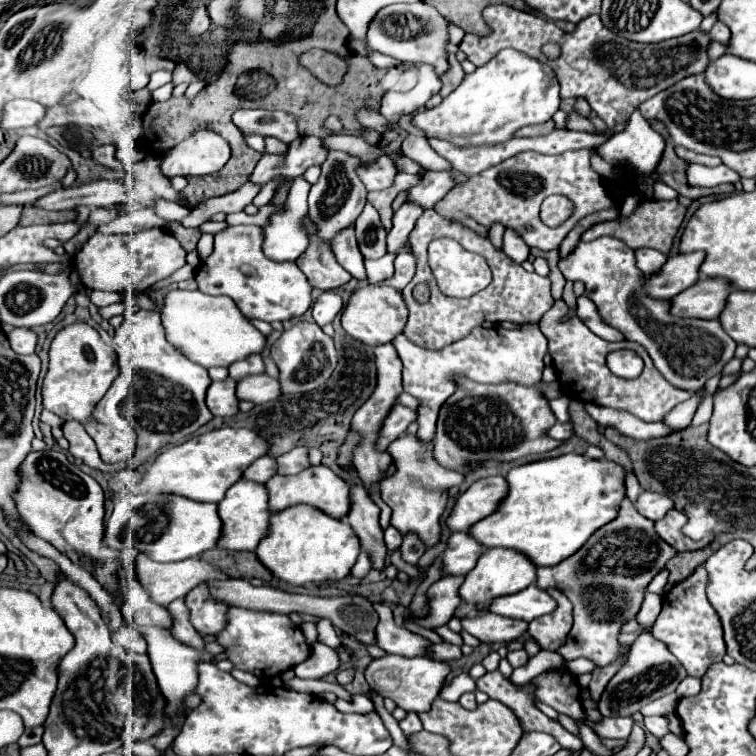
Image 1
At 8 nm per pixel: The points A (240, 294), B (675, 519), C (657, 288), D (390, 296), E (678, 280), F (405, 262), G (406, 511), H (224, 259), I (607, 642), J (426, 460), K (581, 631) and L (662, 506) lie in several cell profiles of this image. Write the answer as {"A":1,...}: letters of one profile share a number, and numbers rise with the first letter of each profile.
{"A":1,"B":2,"C":3,"D":4,"E":3,"F":5,"G":6,"H":1,"I":7,"J":6,"K":7,"L":8}

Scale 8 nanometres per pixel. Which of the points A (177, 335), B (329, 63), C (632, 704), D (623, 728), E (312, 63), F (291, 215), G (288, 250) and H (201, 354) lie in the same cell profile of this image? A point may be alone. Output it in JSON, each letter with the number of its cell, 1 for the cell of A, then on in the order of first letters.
{"A":1,"B":2,"C":3,"D":4,"E":2,"F":5,"G":5,"H":1}

